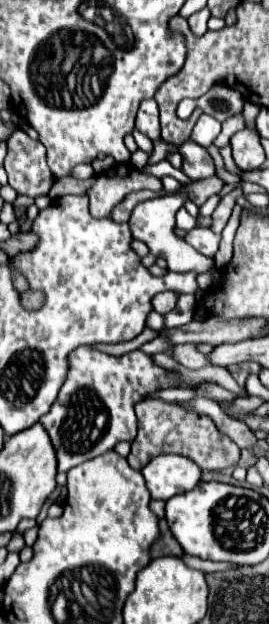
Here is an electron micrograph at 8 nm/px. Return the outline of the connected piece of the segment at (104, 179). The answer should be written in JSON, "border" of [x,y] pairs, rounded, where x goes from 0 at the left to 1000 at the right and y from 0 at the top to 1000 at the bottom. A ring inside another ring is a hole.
{"border":[[[483,260],[431,263],[357,279],[349,295],[320,308],[335,317],[335,343],[349,349],[401,349],[409,337],[483,308],[565,304],[602,308],[602,292],[580,282],[528,279]]]}

